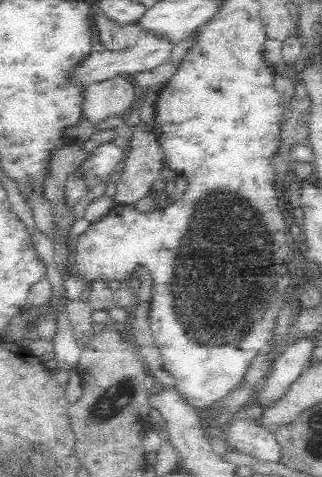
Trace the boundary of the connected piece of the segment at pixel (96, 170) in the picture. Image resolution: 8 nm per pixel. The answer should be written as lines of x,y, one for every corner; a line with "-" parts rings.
113,141
103,142
95,148
91,156
80,166
84,179
91,187
96,183
108,180
111,172
119,171
127,157
127,151
122,150

